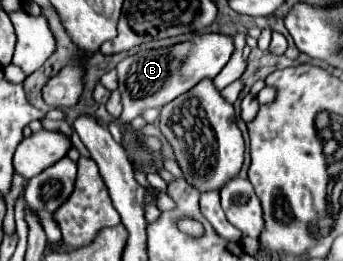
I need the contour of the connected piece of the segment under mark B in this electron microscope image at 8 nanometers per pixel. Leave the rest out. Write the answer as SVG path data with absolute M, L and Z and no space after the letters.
M200 34L192 40L168 46L168 48L150 48L138 50L132 56L126 56L118 62L118 90L122 94L124 112L120 116L122 122L130 122L142 110L160 108L180 94L194 88L204 78L214 80L218 72L228 64L230 56L234 54L234 42L226 34Z

